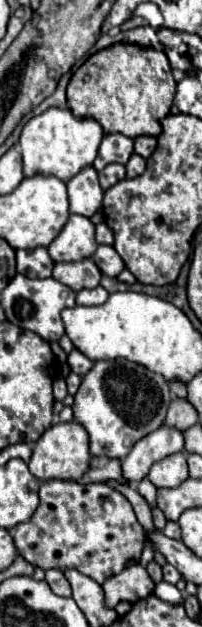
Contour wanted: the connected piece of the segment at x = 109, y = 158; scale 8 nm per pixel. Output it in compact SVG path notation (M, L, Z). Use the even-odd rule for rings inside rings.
M107 134L99 146L99 154L93 162L93 168L101 172L107 164L127 164L133 154L133 140L123 134Z

